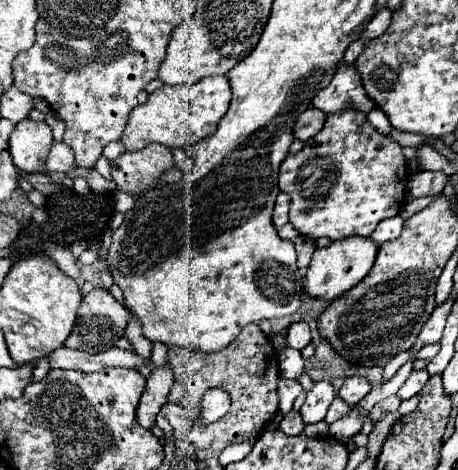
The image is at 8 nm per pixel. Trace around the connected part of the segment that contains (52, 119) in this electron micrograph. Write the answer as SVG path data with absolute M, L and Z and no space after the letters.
M49 110L47 112L47 118L45 118L45 122L51 126L51 130L53 130L53 138L55 140L63 140L63 132L65 132L65 122L53 112L53 110Z

